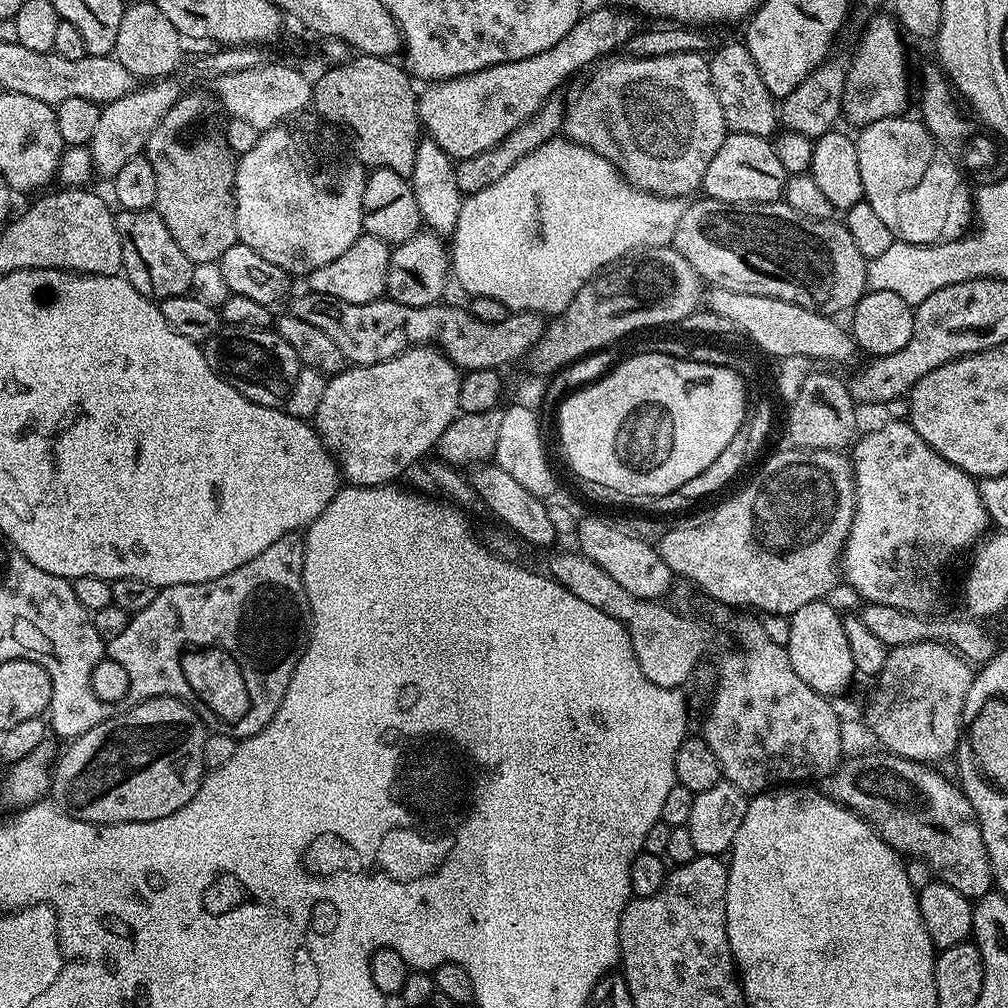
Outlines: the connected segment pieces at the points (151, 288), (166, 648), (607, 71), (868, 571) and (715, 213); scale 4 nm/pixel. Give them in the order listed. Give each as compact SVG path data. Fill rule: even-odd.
M151 208L146 210L123 210L115 213L116 229L122 242L123 275L138 290L138 294L147 296L153 302L166 298L185 295L192 284L194 265L178 247L178 242L170 238L166 222Z
M291 532L274 546L266 546L258 558L250 558L238 570L230 570L230 574L222 574L222 578L214 578L210 582L198 582L197 584L179 584L169 588L159 589L153 602L140 612L135 613L128 621L125 630L118 637L108 642L108 656L126 669L130 679L130 690L122 702L114 706L117 713L125 712L134 705L154 697L176 697L185 701L204 720L205 725L212 732L221 732L227 736L243 738L258 734L258 730L265 728L274 718L278 706L282 706L282 698L290 686L290 678L298 666L300 656L304 653L304 645L308 643L310 631L310 613L308 610L308 595L304 589L304 536L300 532Z
M699 52L666 54L665 56L620 55L601 63L595 69L597 72L581 86L580 93L573 100L570 100L564 114L564 132L566 133L567 139L573 140L575 144L586 146L598 154L602 154L602 158L606 158L614 167L619 168L621 176L625 180L630 181L636 188L653 192L656 196L691 197L693 195L691 192L695 188L697 191L703 185L706 166L710 166L710 161L714 158L714 154L718 154L718 146L722 146L722 142L727 138L730 131L726 118L722 114L722 105L718 102L718 94L714 90L714 82L710 78L708 60Z
M892 420L865 436L863 433L851 449L856 478L856 513L844 544L842 576L867 603L894 606L894 610L926 616L939 609L936 607L944 592L944 567L959 552L967 553L989 531L990 521L980 497L979 483L941 458L913 430L911 423L901 420Z
M693 199L689 203L686 214L682 214L682 222L678 222L674 247L682 254L682 258L686 258L686 262L690 262L690 266L694 266L696 273L709 285L726 290L738 290L742 294L762 294L763 296L797 304L803 308L812 308L816 312L825 314L840 314L836 312L842 311L843 308L851 310L864 297L870 284L870 264L858 251L858 245L854 243L854 238L850 238L850 230L839 219L815 220L814 218L806 218L802 214L798 214L798 210L794 210L789 204L783 202L775 204L731 204L725 200L699 199Z

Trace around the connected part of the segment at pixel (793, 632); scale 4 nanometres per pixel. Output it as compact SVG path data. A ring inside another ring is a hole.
M825 600L806 602L802 610L798 610L787 621L788 640L786 647L790 666L794 666L794 674L810 686L818 694L829 698L836 695L857 675L854 658L850 655L850 645L846 643L844 616L835 612Z

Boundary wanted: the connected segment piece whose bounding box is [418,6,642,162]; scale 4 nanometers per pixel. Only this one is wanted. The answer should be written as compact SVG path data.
M623 6L596 8L593 12L588 10L581 15L570 34L566 34L566 38L554 42L550 50L542 50L542 54L490 66L486 70L458 78L437 79L425 87L428 88L425 92L419 93L421 125L453 161L474 158L474 154L482 154L482 150L498 146L498 142L502 142L510 130L531 118L550 97L561 91L560 87L575 72L582 71L587 64L595 65L623 49L629 38L641 31L639 19L641 17L635 11Z

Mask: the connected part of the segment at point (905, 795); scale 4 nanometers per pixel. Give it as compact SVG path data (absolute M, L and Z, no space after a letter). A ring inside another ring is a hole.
M880 750L862 756L849 756L838 765L835 772L833 772L830 777L830 783L832 783L830 795L832 799L838 801L839 804L845 804L852 812L856 812L859 816L864 817L864 819L876 829L876 832L883 837L884 841L891 845L896 852L899 852L908 858L911 858L911 856L924 856L925 862L932 867L933 873L931 875L935 877L935 879L941 880L946 886L954 886L954 890L958 890L958 894L962 894L969 898L975 898L993 891L994 881L992 879L992 863L988 857L986 846L982 842L982 830L980 829L978 818L976 817L976 807L968 801L967 795L965 795L961 789L960 793L942 773L935 772L932 768L935 767L929 766L927 763L918 760L903 760L900 756L885 754Z

